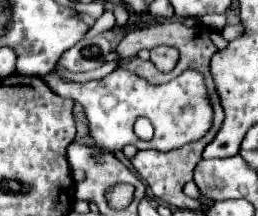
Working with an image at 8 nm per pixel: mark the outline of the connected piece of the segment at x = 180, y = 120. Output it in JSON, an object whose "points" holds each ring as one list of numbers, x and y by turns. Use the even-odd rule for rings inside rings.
{"points":[[116,68,106,78,92,80,86,84,62,82,54,74,50,74,46,76,46,84,58,96,74,98,82,104,88,120,90,138,94,140,94,146,100,150,118,152,126,144,134,144,138,150,156,148,160,152,168,152,204,136,212,122,212,108,200,72,182,72,178,78,162,86,152,86,146,80,134,76,134,72,128,72,126,68],[140,116,146,116,154,124,154,138,148,142,142,142,132,130,134,122]]}

